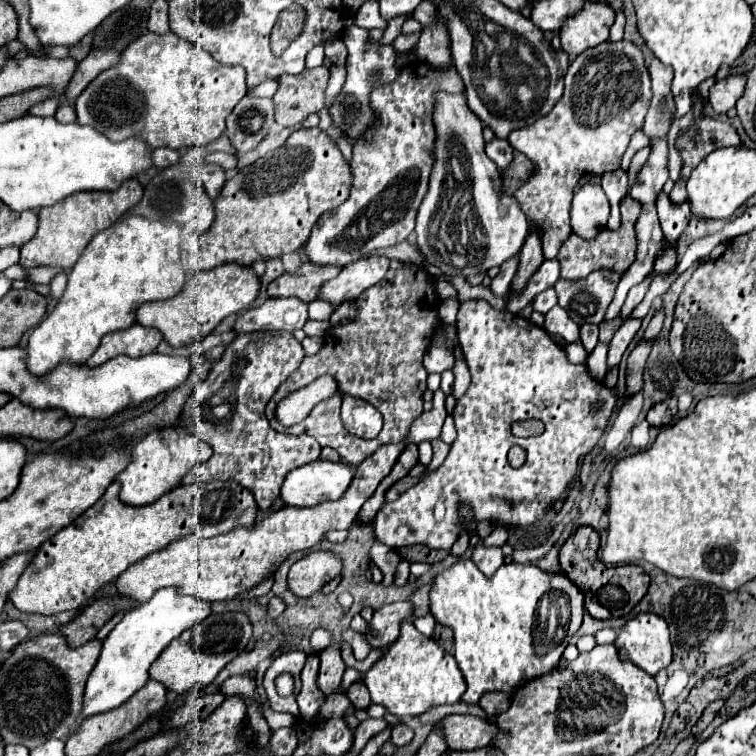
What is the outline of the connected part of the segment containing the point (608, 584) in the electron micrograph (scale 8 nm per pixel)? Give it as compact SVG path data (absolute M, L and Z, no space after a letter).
M580 527L562 547L560 551L560 567L564 573L578 585L584 593L586 609L594 619L610 619L610 617L626 617L638 601L646 595L650 577L644 573L642 567L636 565L604 565L598 559L600 535L592 527Z

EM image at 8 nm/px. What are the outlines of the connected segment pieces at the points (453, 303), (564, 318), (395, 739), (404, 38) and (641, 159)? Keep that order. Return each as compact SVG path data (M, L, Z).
M446 299L446 301L442 301L442 305L440 305L440 309L438 309L438 315L440 315L440 319L442 319L446 325L454 325L456 313L458 313L458 305L460 305L458 299Z
M558 305L552 307L545 315L543 327L552 337L554 337L554 335L560 335L560 337L564 337L564 339L570 341L570 343L574 343L574 341L580 339L580 327L568 317L566 311L564 311L562 307L558 307Z
M398 725L392 729L392 743L396 743L396 745L408 745L412 741L412 737L414 737L414 731L406 725Z
M412 33L412 35L398 35L398 37L394 39L394 49L396 49L396 51L400 51L400 53L406 53L406 51L414 49L414 45L416 45L416 41L418 41L418 35L420 35L420 33Z
M644 147L644 149L640 149L634 157L632 157L632 163L630 163L630 169L628 169L628 179L630 179L630 185L634 185L634 175L642 169L642 165L646 163L646 159L648 159L648 155L650 155L650 149L648 147Z

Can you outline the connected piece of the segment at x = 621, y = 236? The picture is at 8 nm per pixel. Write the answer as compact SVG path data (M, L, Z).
M626 197L622 203L620 203L620 213L622 213L622 225L620 229L616 231L610 231L610 229L604 229L602 233L598 233L598 237L594 241L586 241L578 235L570 235L566 245L562 245L560 253L558 253L558 261L560 261L560 267L562 267L562 277L564 279L578 279L578 277L586 277L588 273L596 271L596 269L612 269L612 271L626 271L634 257L636 257L636 233L634 233L634 225L636 225L636 219L640 215L640 205L638 201L634 201L632 197Z

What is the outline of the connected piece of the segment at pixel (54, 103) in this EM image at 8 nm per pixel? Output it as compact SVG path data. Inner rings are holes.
M54 97L54 99L50 99L50 101L44 101L44 103L34 105L34 107L30 109L30 113L36 115L36 117L54 117L54 113L56 113L56 109L58 109L58 103L60 103L60 101Z

